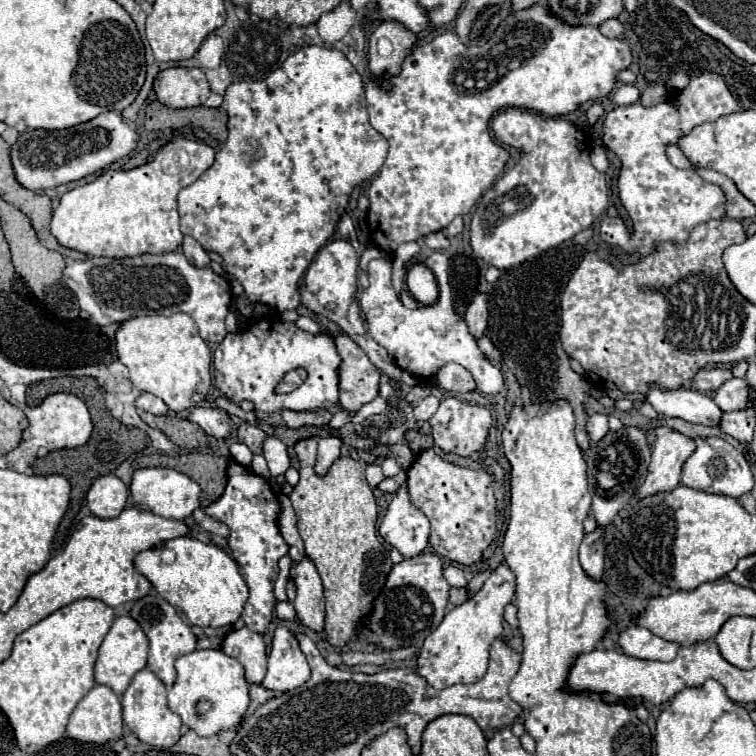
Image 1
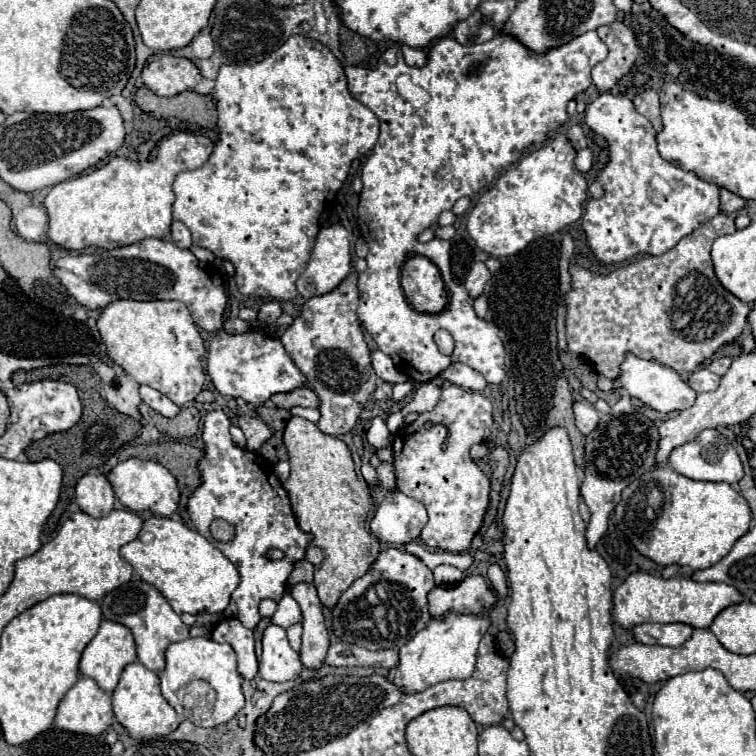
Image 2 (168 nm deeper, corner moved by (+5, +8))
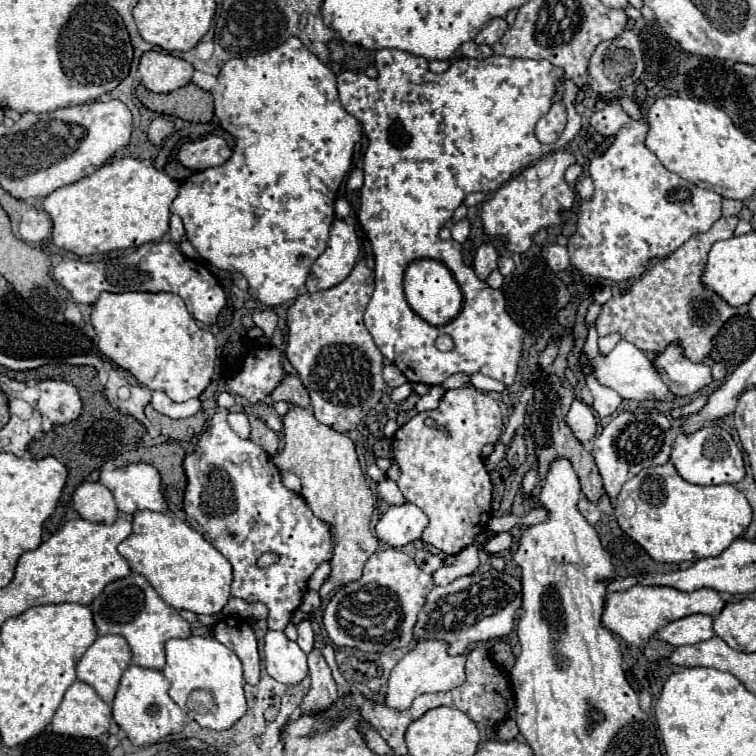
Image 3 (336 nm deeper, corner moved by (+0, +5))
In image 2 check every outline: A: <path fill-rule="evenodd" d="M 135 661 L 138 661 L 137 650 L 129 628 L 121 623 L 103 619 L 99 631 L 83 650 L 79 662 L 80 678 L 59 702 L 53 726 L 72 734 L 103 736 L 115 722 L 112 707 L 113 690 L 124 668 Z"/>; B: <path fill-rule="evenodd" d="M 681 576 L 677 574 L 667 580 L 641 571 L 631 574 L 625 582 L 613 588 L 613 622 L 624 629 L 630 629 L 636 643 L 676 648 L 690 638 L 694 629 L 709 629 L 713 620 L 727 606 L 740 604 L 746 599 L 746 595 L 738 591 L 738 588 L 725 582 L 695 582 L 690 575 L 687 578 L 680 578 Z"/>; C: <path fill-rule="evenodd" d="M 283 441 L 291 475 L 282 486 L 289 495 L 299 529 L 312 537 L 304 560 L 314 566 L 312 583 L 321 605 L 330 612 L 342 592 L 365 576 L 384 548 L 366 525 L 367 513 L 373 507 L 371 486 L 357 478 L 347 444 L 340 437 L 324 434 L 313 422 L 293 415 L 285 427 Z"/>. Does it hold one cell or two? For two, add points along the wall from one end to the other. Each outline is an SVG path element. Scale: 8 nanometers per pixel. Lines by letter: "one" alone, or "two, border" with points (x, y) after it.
A: two, border (80, 675), (88, 675), (111, 695)
B: two, border (694, 628), (687, 623), (680, 622), (643, 622), (637, 623), (630, 629)
C: one

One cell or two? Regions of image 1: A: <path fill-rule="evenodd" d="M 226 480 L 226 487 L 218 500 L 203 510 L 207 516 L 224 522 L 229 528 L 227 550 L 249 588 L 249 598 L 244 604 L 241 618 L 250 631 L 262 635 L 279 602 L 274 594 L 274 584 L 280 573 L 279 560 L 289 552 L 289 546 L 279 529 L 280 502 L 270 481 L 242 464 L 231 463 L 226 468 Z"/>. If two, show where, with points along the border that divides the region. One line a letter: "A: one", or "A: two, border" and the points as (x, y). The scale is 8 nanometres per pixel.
A: one

